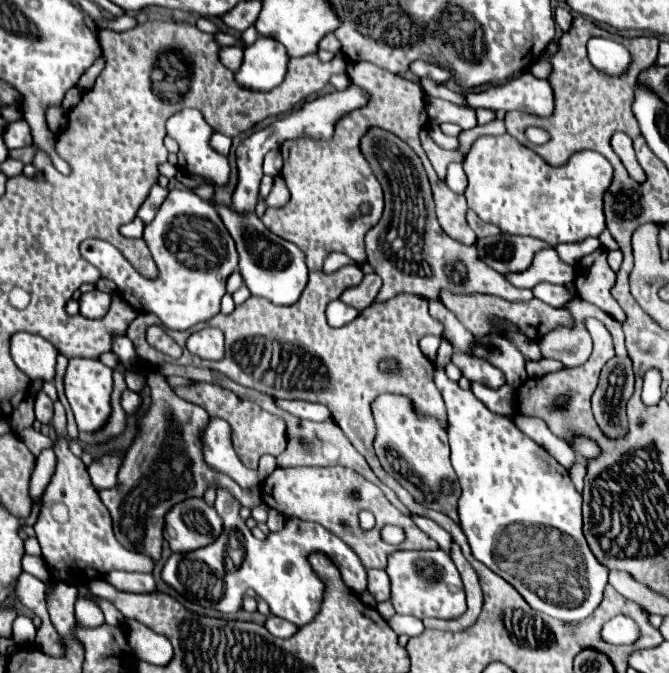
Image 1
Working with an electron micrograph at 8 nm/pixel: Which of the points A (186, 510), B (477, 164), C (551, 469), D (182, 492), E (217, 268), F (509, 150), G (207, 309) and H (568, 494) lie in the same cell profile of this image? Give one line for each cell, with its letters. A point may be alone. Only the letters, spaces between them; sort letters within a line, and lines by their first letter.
A
B F
C H
D
E G

